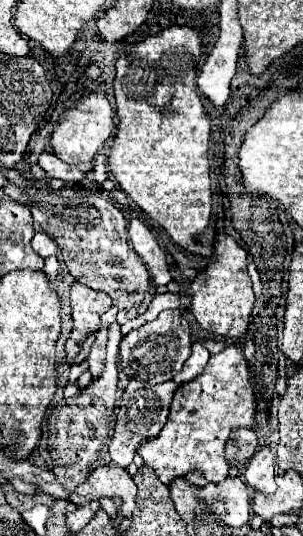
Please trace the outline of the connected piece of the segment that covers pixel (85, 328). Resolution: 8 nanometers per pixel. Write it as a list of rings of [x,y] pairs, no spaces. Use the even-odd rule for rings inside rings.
[[[73,283],[71,285],[71,307],[73,307],[73,331],[71,331],[71,337],[67,339],[67,345],[65,345],[65,351],[67,351],[67,363],[73,365],[75,363],[75,355],[81,351],[81,345],[85,343],[85,339],[95,333],[95,327],[101,327],[99,323],[99,317],[111,307],[111,299],[107,293],[103,291],[95,291],[91,287],[85,287],[81,283]]]

